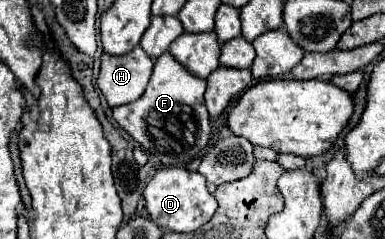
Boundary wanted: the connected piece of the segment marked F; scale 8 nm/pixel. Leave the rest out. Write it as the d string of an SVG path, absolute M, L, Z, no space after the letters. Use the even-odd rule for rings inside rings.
M166 52L156 58L146 92L126 106L116 106L114 120L164 166L186 166L192 158L202 154L210 140L210 116L204 104L204 92L206 80L194 78Z

